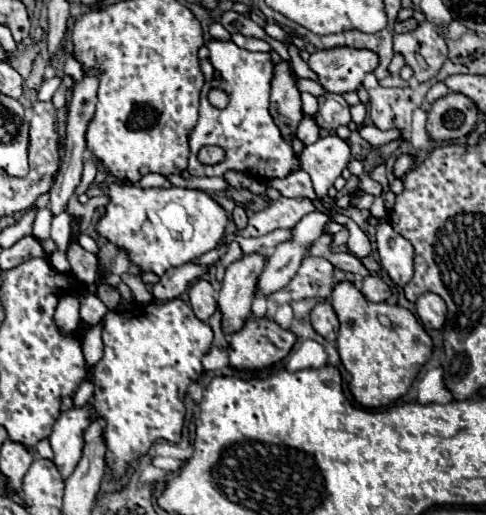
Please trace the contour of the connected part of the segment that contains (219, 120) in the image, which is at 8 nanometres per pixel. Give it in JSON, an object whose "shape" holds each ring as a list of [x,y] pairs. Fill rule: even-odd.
{"shape":[[[208,41],[210,49],[210,63],[214,69],[222,73],[222,81],[208,81],[202,87],[200,97],[200,119],[190,135],[190,163],[188,171],[194,177],[224,177],[228,169],[244,171],[252,175],[254,179],[268,181],[274,177],[286,177],[290,171],[300,169],[298,159],[292,153],[292,143],[282,139],[280,129],[276,127],[272,115],[268,113],[270,105],[270,81],[274,75],[274,65],[270,61],[270,53],[252,53],[246,49],[240,49],[232,41]],[[210,89],[222,89],[226,91],[232,101],[226,109],[216,109],[208,101]],[[204,145],[218,145],[224,149],[226,157],[224,161],[216,165],[204,165],[198,161],[198,153]]]}

